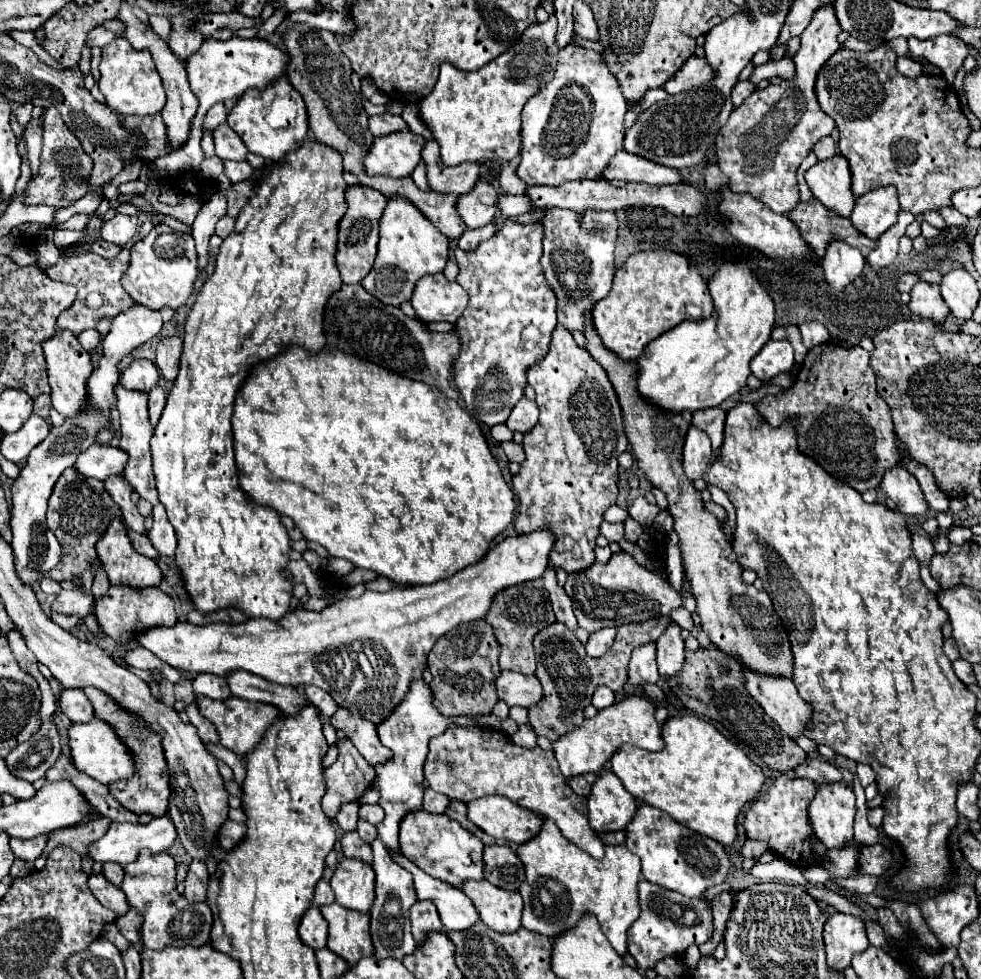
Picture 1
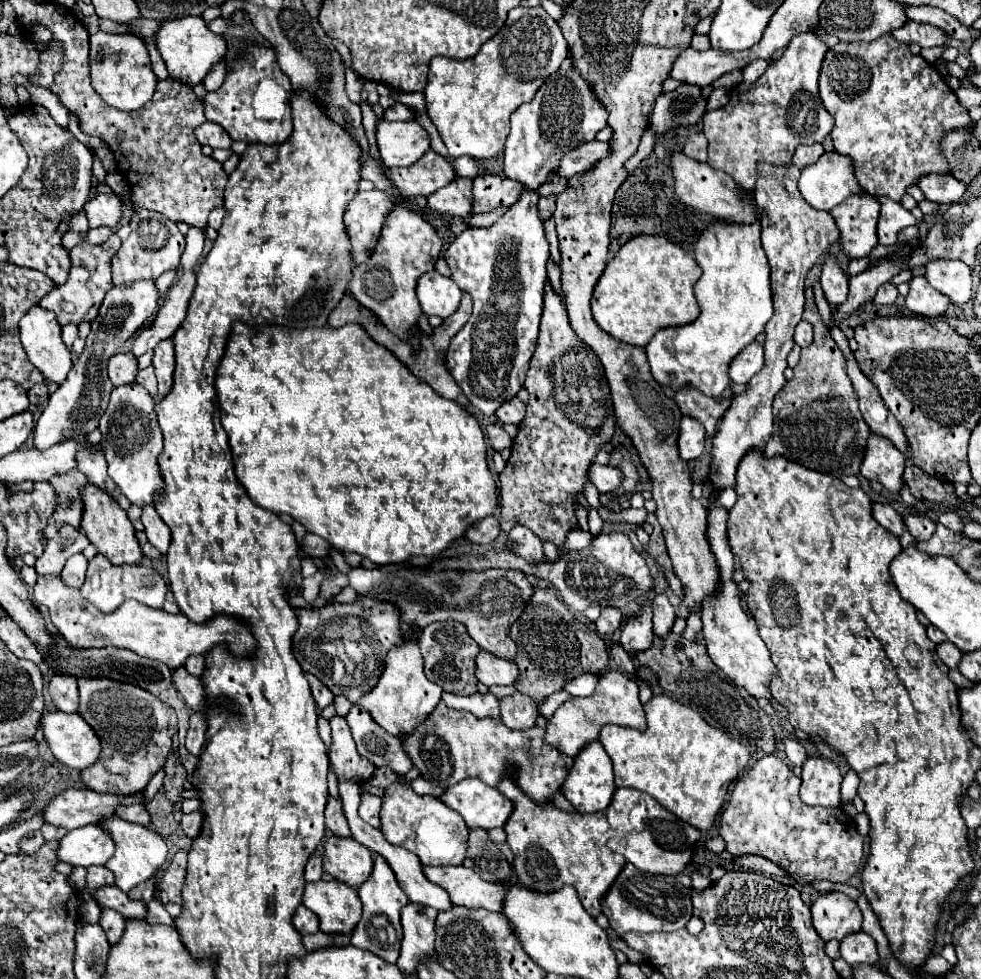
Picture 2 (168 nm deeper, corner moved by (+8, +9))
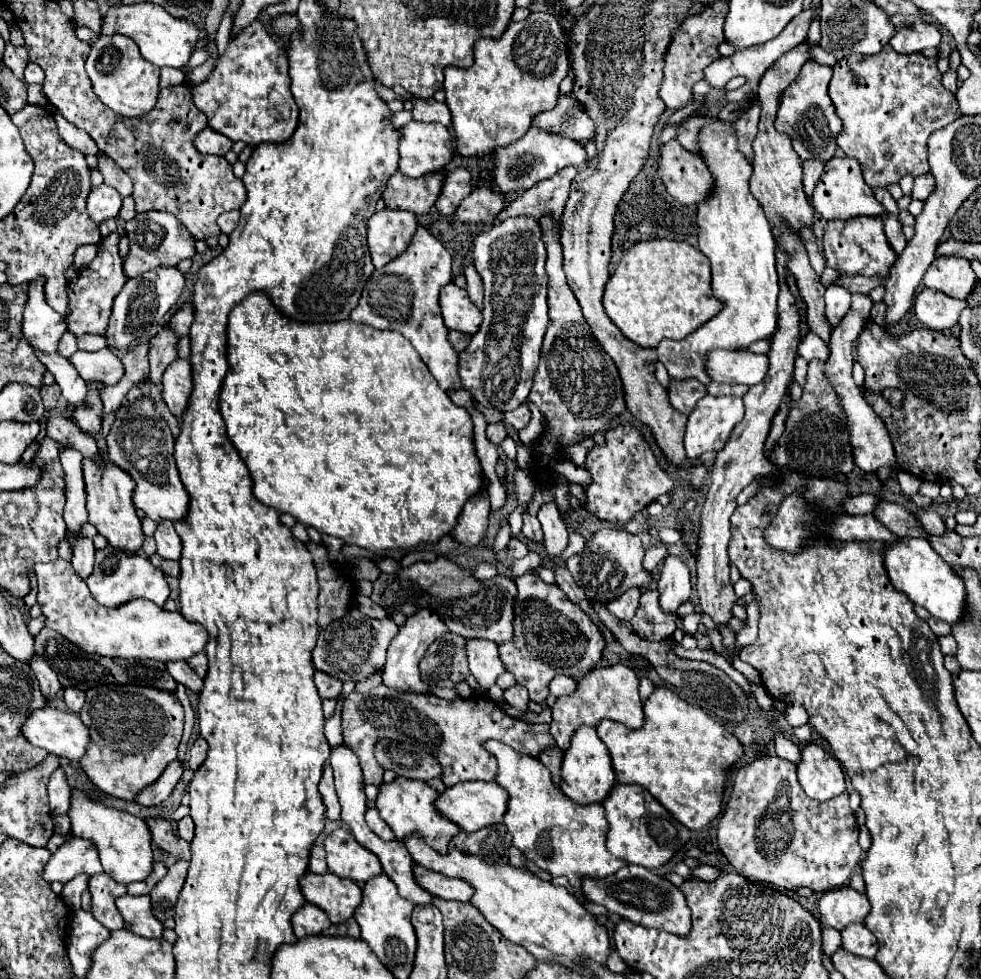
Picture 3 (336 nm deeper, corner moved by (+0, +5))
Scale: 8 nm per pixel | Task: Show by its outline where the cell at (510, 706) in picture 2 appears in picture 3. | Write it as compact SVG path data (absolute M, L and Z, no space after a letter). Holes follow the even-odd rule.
M512 685L510 689L504 689L504 701L516 709L522 709L526 711L526 703L530 701L526 689L522 689L522 685Z

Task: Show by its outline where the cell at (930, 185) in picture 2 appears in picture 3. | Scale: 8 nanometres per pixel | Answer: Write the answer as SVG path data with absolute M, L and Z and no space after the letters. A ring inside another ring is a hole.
M926 173L922 177L916 177L914 179L914 189L912 189L912 199L926 201L928 195L932 193L932 189L934 189L934 177L930 173Z

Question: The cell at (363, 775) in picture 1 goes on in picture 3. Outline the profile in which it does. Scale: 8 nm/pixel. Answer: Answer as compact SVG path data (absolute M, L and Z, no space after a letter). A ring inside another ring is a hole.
M382 683L368 693L352 691L346 697L342 709L342 733L346 745L350 745L350 749L360 757L364 781L372 785L382 785L384 775L384 769L376 763L374 757L374 747L378 739L404 741L408 737L418 747L434 753L444 769L442 781L446 787L452 787L460 781L492 781L496 777L496 759L482 747L482 743L488 739L510 743L512 749L530 757L538 757L542 749L554 745L548 723L524 723L516 717L510 717L490 697L472 695L470 699L448 701L422 693L396 693Z

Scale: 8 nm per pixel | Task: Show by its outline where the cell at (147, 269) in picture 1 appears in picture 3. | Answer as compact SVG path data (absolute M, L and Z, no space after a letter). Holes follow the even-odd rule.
M166 211L136 213L136 217L126 223L126 237L130 241L130 253L124 261L124 271L128 277L136 277L158 265L178 265L182 259L196 255L194 237L190 231L172 213ZM144 241L154 241L154 245L146 245Z

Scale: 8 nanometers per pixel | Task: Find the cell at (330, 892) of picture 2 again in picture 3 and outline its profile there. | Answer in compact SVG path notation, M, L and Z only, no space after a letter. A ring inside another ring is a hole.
M306 873L306 877L300 881L300 889L306 901L324 909L334 925L348 921L362 901L362 891L354 881L332 873Z

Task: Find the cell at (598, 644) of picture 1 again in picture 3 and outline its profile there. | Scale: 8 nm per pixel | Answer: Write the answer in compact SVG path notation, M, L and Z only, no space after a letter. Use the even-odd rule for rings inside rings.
M628 589L622 597L616 597L608 603L608 609L612 615L616 615L620 621L630 621L638 609L638 599L642 591L640 589Z

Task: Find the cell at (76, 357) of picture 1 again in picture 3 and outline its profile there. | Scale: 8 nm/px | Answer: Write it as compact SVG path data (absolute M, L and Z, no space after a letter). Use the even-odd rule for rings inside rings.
M42 277L36 281L30 281L28 301L26 301L24 319L22 319L22 333L34 349L40 349L44 353L54 353L68 325L64 317L46 303L44 281L46 279Z

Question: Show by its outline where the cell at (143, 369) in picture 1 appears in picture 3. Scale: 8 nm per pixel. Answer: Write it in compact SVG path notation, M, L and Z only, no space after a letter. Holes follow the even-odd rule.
M100 349L94 353L76 351L68 361L86 383L116 385L122 377L122 363L114 353L110 353L110 349Z

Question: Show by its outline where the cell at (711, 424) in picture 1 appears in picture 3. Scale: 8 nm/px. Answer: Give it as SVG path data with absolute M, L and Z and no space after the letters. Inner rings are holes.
M670 379L668 395L674 409L678 409L684 415L690 415L696 403L706 395L706 387L694 379L682 379L682 381Z

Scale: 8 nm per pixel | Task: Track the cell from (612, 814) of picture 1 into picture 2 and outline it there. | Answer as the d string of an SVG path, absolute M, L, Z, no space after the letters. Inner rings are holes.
M590 743L586 745L580 755L574 759L574 767L570 771L570 775L564 781L562 793L564 797L574 805L574 809L582 815L588 813L602 813L608 809L612 797L616 791L616 783L614 783L614 773L612 773L612 765L610 765L610 757L608 753L602 749L600 743Z

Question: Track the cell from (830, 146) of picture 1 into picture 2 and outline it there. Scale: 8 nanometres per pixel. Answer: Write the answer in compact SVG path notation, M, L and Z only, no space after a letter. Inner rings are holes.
M814 143L814 145L798 145L796 153L794 153L794 165L804 169L806 165L814 163L820 155L824 153L824 147L822 143Z

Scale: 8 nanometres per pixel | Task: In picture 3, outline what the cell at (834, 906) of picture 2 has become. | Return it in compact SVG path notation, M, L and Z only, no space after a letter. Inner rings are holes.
M850 885L826 891L818 905L822 921L838 931L842 931L848 923L864 923L866 915L870 913L868 897Z

